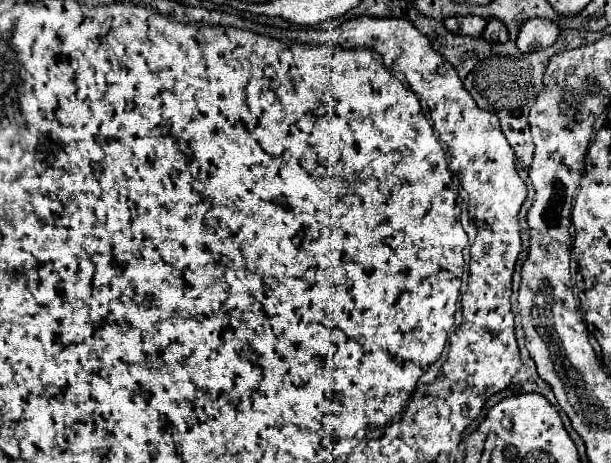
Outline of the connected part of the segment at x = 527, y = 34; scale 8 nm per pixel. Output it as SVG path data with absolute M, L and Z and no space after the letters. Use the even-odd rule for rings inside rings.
M533 18L527 20L517 36L517 46L521 52L531 52L537 48L547 48L551 46L559 36L559 28L543 18Z

